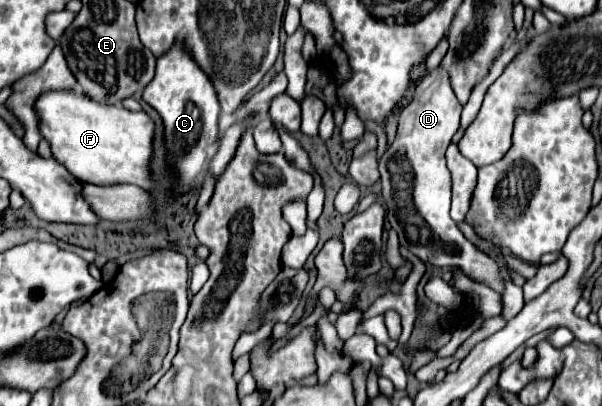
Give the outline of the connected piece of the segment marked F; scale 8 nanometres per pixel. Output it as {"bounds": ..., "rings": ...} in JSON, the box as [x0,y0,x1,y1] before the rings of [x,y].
{"bounds":[36,89,156,191],"rings":[[[80,89],[50,91],[36,103],[40,133],[50,141],[52,155],[80,181],[90,185],[132,183],[152,191],[150,161],[154,155],[156,125],[144,111],[128,111],[122,105],[106,107],[88,99]]]}

